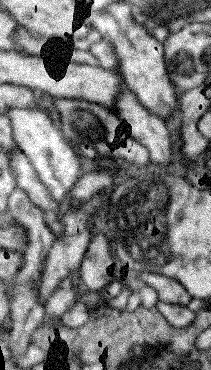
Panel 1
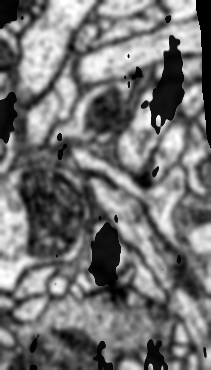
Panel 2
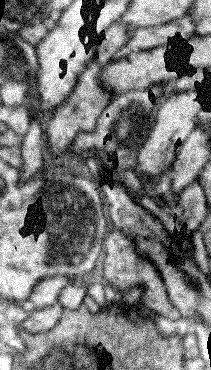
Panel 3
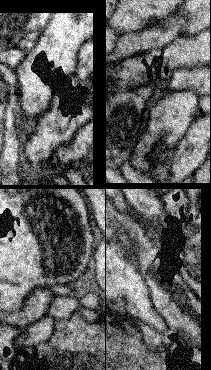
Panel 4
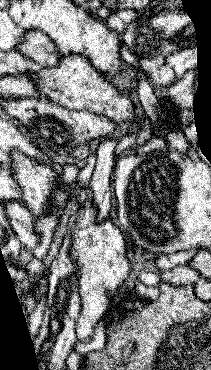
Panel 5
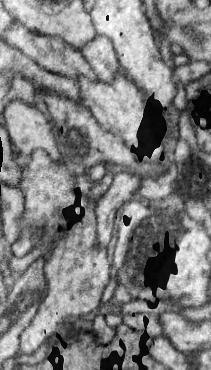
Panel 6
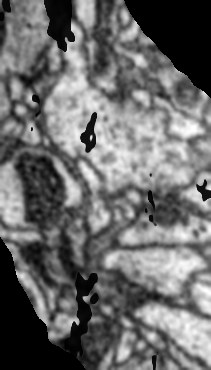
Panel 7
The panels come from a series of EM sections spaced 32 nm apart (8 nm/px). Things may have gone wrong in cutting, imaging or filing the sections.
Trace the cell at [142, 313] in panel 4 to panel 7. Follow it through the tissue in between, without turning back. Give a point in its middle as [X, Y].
[129, 147]

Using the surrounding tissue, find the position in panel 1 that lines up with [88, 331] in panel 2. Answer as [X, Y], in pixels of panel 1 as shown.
[125, 346]

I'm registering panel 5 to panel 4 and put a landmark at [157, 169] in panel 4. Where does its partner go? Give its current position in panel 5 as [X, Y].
[39, 185]

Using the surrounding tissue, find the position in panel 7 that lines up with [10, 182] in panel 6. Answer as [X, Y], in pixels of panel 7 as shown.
[189, 140]

